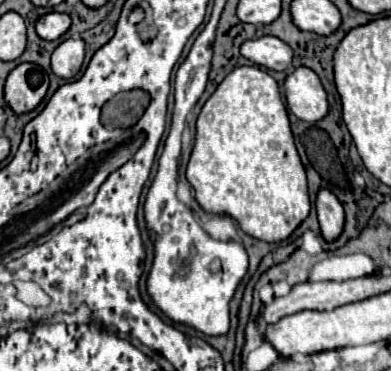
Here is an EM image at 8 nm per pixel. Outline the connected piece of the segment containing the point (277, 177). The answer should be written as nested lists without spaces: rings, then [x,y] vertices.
[[[241,66],[219,84],[197,118],[197,136],[191,160],[187,164],[187,180],[193,186],[195,198],[205,212],[229,214],[239,222],[245,234],[269,244],[287,240],[309,216],[311,202],[305,168],[297,154],[287,108],[281,100],[279,86],[273,76],[257,66]]]

